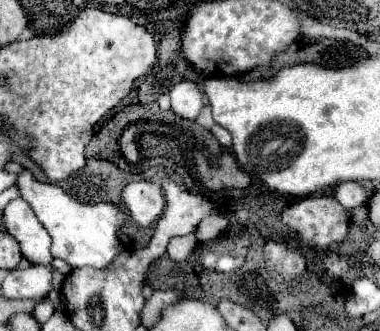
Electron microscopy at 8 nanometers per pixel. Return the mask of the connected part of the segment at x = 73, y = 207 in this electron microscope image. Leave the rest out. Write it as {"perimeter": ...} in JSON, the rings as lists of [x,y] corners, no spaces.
{"perimeter":[[[27,169],[19,173],[17,187],[19,187],[21,199],[25,199],[31,205],[37,219],[47,227],[53,239],[51,253],[55,259],[67,261],[73,269],[85,267],[85,265],[103,269],[103,265],[109,265],[109,261],[113,261],[113,255],[119,253],[117,251],[117,245],[119,245],[117,229],[125,221],[125,213],[121,211],[119,205],[79,203],[69,193],[65,193],[59,185],[37,181]]]}

